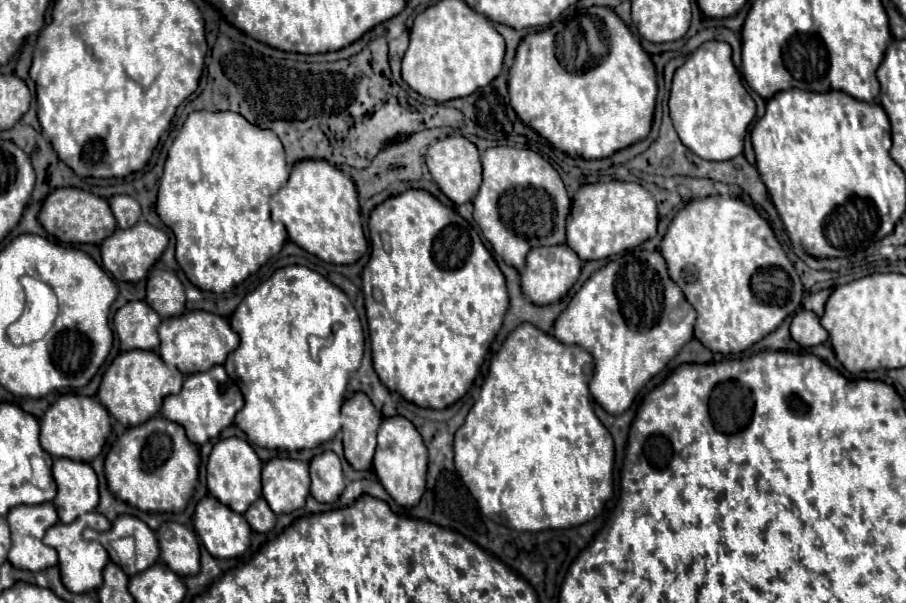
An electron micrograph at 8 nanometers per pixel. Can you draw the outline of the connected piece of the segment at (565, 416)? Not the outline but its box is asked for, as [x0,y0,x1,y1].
[454,323,614,531]

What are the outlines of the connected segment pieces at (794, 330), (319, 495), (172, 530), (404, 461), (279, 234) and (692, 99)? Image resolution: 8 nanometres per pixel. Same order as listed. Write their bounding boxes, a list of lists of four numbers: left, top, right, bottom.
[[790,309,828,347],[310,451,344,503],[156,523,200,577],[374,417,428,507],[156,111,288,293],[670,41,756,161]]

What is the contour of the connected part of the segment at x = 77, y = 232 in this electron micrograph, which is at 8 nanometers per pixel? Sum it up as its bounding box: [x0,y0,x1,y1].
[38,187,116,245]

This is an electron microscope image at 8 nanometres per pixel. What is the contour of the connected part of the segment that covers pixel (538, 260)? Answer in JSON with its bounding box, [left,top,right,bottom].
[520,245,580,305]

